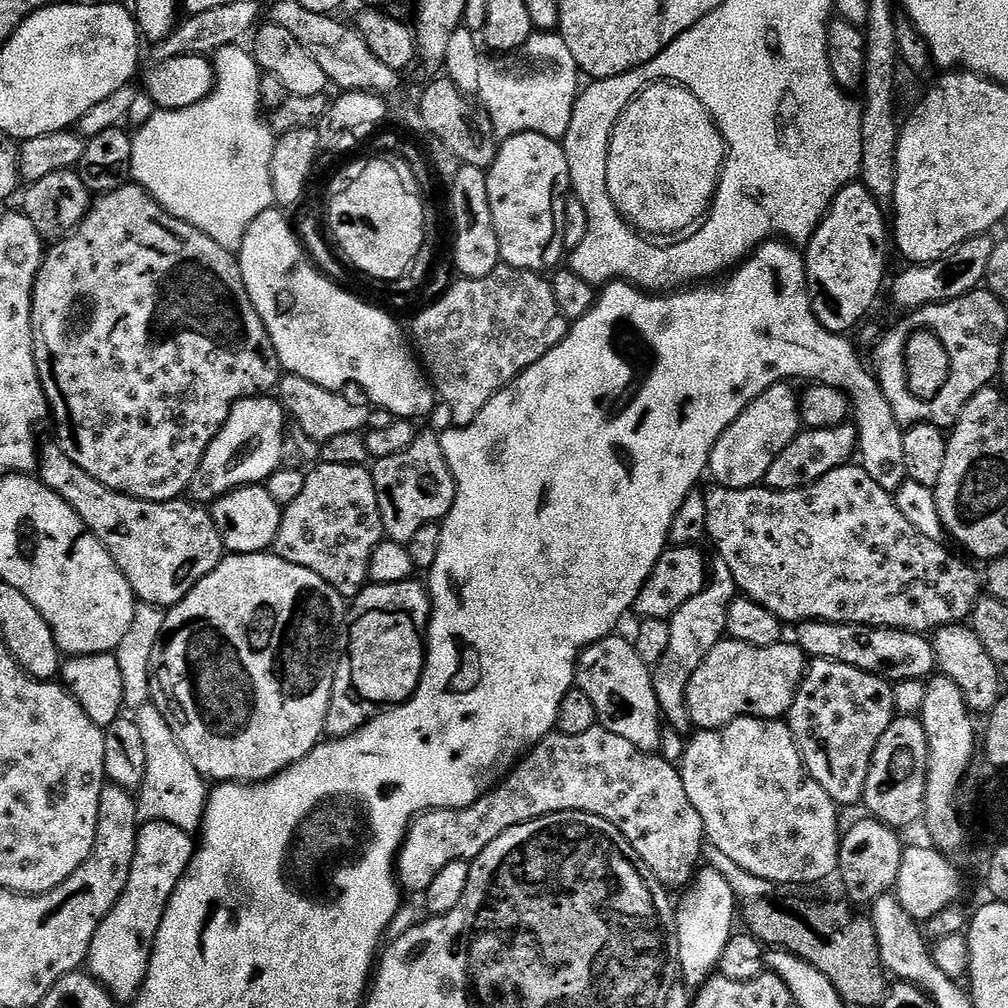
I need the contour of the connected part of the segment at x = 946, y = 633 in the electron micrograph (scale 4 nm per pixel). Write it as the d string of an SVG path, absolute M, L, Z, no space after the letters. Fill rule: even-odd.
M967 623L948 624L937 628L931 637L932 649L936 655L936 667L939 675L950 678L958 690L962 690L962 698L966 698L966 706L973 714L987 714L994 710L1002 695L1002 681L990 654L986 654L986 646L982 646L982 638Z

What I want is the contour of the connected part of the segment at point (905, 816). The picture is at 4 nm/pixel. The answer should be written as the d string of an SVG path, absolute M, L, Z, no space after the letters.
M897 715L892 725L882 734L870 762L866 790L862 801L868 807L867 815L886 826L905 830L911 824L925 819L928 795L928 743L926 730L915 716Z

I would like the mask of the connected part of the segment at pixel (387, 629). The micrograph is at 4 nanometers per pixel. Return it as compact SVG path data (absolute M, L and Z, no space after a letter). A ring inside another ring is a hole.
M372 608L372 612L360 614L346 628L346 655L351 661L356 693L377 706L405 704L415 694L424 673L428 626L419 626L418 619L405 610Z

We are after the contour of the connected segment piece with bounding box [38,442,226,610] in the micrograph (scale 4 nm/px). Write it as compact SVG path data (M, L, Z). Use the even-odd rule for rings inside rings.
M52 442L39 449L38 478L66 501L82 518L88 531L93 532L106 546L123 576L130 582L137 599L143 604L154 604L161 610L173 608L175 604L182 602L182 598L186 598L186 594L190 594L190 590L194 590L194 586L198 586L198 582L202 582L202 578L206 578L206 574L216 569L226 555L224 543L218 534L218 526L214 524L212 513L207 507L197 506L195 503L187 504L187 499L184 498L150 502L122 495L121 492L98 482L98 478L86 474L82 466L78 466L64 453L59 443Z

